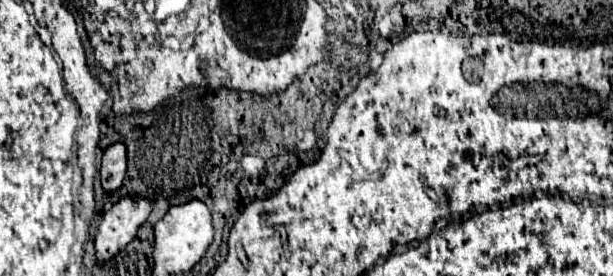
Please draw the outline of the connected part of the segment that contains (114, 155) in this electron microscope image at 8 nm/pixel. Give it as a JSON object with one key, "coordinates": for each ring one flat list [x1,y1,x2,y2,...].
{"coordinates":[[112,143,102,157,102,167,100,167,100,175,102,175,102,187,104,191,112,193,116,191,124,177,126,177,126,145,124,143]]}

